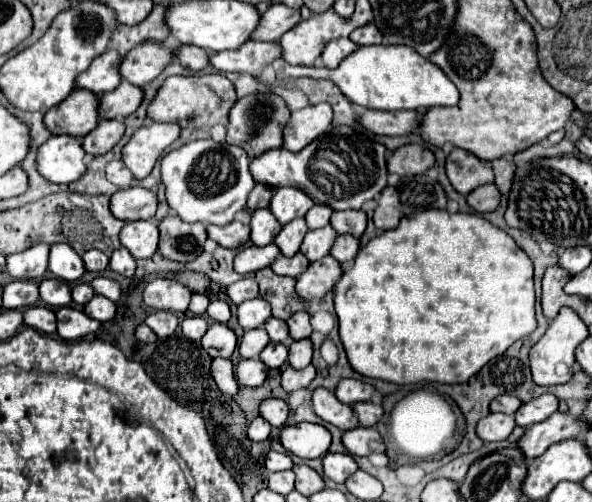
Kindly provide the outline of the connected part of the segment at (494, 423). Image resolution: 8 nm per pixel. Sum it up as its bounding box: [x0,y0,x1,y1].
[478,414,516,442]

